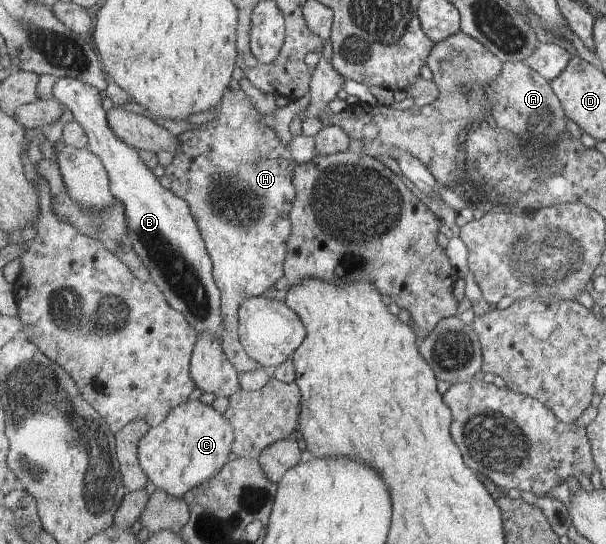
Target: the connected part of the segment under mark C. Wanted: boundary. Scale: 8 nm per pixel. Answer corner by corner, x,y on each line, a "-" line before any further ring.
198,399
176,407
162,424
151,427
141,438
138,454
150,481
159,490
188,498
198,485
214,478
229,463
236,431
224,414

